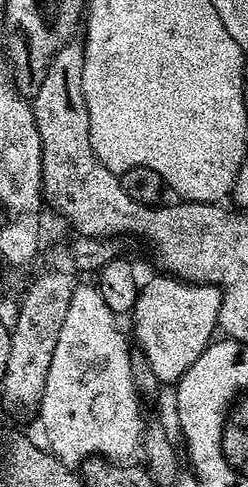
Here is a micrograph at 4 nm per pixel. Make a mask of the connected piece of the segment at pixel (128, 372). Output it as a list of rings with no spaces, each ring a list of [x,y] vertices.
[[[96,290],[75,291],[56,354],[52,354],[52,366],[48,366],[46,392],[36,409],[46,435],[45,447],[72,469],[91,458],[126,462],[140,448],[144,427],[138,413],[140,393],[132,378],[131,345],[118,324],[119,317],[108,310]]]

